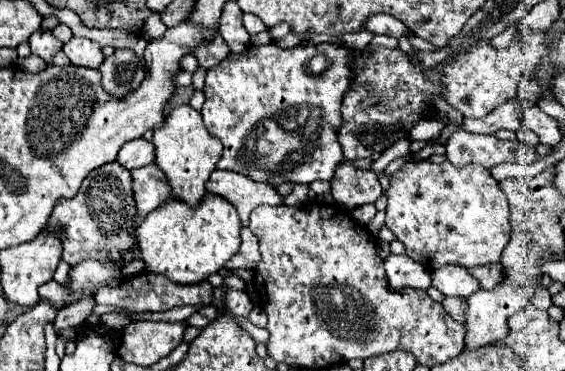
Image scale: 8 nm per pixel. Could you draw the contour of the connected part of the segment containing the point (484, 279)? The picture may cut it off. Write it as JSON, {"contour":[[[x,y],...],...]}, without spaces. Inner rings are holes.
{"contour":[[[491,263],[487,267],[467,267],[469,275],[475,275],[479,279],[479,285],[485,289],[493,289],[503,279],[503,269],[499,263]]]}

